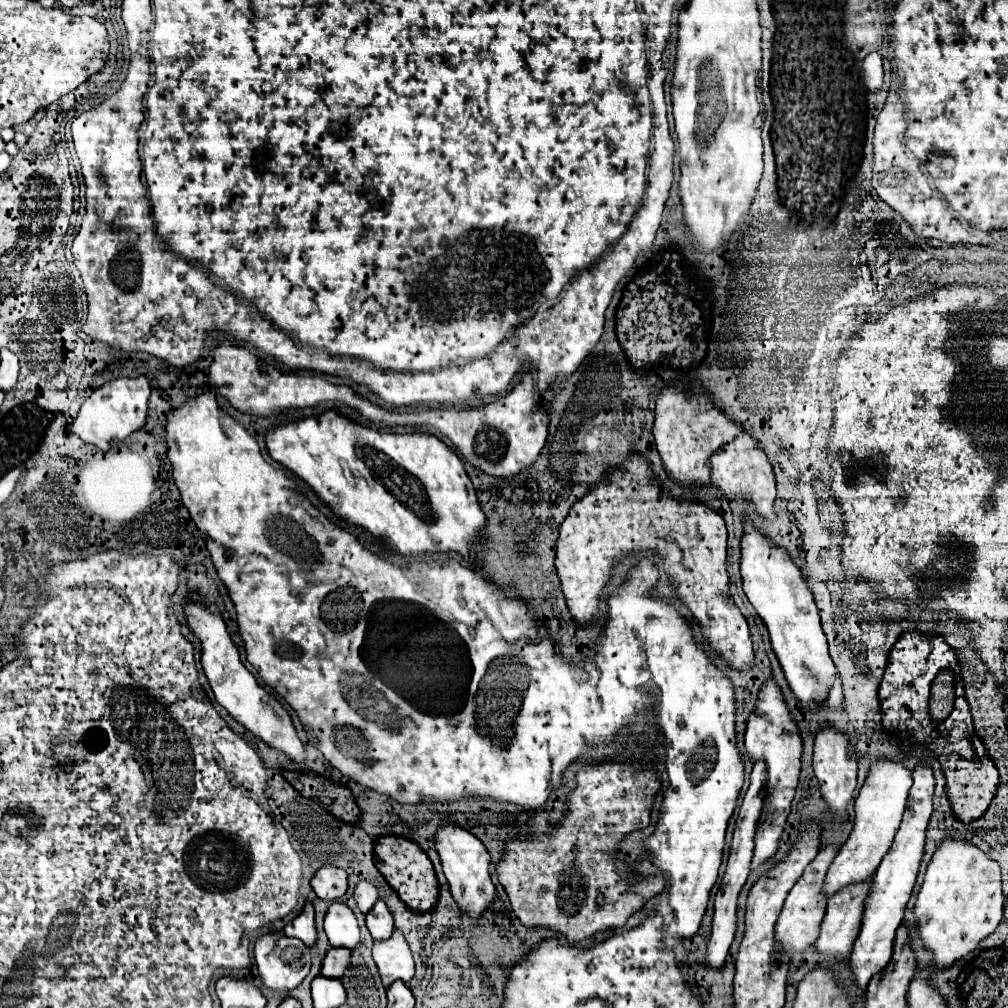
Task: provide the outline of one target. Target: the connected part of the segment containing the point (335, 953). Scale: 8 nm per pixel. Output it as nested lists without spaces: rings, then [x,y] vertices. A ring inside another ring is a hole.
[[[332,948],[322,962],[322,976],[340,980],[348,970],[348,962],[350,962],[348,948]]]

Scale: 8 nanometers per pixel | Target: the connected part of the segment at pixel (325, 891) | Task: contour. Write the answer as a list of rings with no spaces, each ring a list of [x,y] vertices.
[[[324,866],[312,878],[312,888],[314,888],[318,898],[334,902],[334,900],[340,900],[346,894],[348,876],[346,876],[346,872],[342,868]]]

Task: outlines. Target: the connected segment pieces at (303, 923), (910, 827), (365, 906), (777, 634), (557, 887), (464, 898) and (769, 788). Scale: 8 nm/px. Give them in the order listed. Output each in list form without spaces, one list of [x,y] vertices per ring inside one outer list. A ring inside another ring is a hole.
[[[306,902],[300,916],[296,916],[290,924],[286,924],[284,934],[290,938],[302,940],[308,948],[316,944],[316,926],[314,926],[314,908],[310,902]]]
[[[918,764],[914,770],[914,786],[910,788],[906,812],[900,824],[900,830],[896,832],[896,838],[886,852],[882,864],[878,866],[870,892],[864,900],[864,914],[862,914],[862,928],[860,934],[854,942],[852,954],[850,954],[850,972],[856,988],[866,990],[868,982],[872,976],[880,974],[890,958],[892,958],[892,942],[894,942],[894,932],[900,926],[904,918],[904,908],[908,904],[908,898],[912,894],[912,888],[916,884],[916,874],[918,866],[922,860],[922,850],[924,850],[924,832],[932,814],[932,794],[934,794],[934,776],[932,770],[924,764]]]
[[[360,882],[354,890],[354,900],[358,902],[358,908],[362,914],[368,914],[374,904],[378,902],[378,892],[376,892],[376,886],[374,884],[368,884],[368,882]]]
[[[750,524],[744,526],[740,574],[744,580],[744,592],[770,632],[774,654],[800,706],[842,708],[842,682],[828,654],[828,642],[820,626],[812,592],[808,590],[800,570],[792,564],[790,556],[780,546],[772,544],[760,532],[756,532]]]
[[[606,762],[600,768],[588,766],[582,768],[576,776],[578,786],[568,796],[568,816],[562,824],[544,834],[544,836],[530,836],[530,838],[516,838],[510,840],[506,846],[506,854],[498,864],[498,880],[506,888],[506,894],[512,902],[514,914],[526,928],[550,928],[560,932],[568,938],[570,944],[578,944],[580,940],[592,938],[600,932],[622,928],[626,920],[644,906],[646,900],[660,894],[664,890],[662,878],[646,878],[638,880],[638,884],[630,884],[616,872],[616,842],[622,840],[624,834],[632,830],[640,830],[642,826],[650,824],[650,808],[652,798],[660,788],[658,778],[648,770],[646,774],[638,774],[640,764],[630,762]]]
[[[444,824],[444,828],[436,832],[436,850],[440,854],[452,898],[468,918],[480,920],[496,900],[496,886],[490,878],[490,854],[486,846],[468,830],[462,830],[454,824]]]
[[[770,678],[764,688],[758,694],[758,704],[754,714],[748,718],[748,728],[744,734],[744,746],[746,754],[750,756],[752,764],[764,762],[766,764],[766,798],[764,798],[764,808],[762,808],[762,820],[758,822],[756,836],[754,836],[754,856],[752,856],[752,870],[760,868],[766,864],[778,850],[784,824],[790,812],[790,802],[794,798],[794,790],[798,784],[798,774],[800,774],[800,756],[802,756],[802,738],[798,734],[798,728],[782,700],[782,694],[774,680]]]

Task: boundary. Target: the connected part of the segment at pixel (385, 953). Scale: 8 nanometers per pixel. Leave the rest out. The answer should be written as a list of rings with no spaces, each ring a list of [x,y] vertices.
[[[394,930],[394,934],[384,942],[374,942],[372,948],[374,962],[378,966],[384,988],[390,988],[396,980],[408,984],[414,976],[414,960],[410,948],[402,936],[402,932]]]

